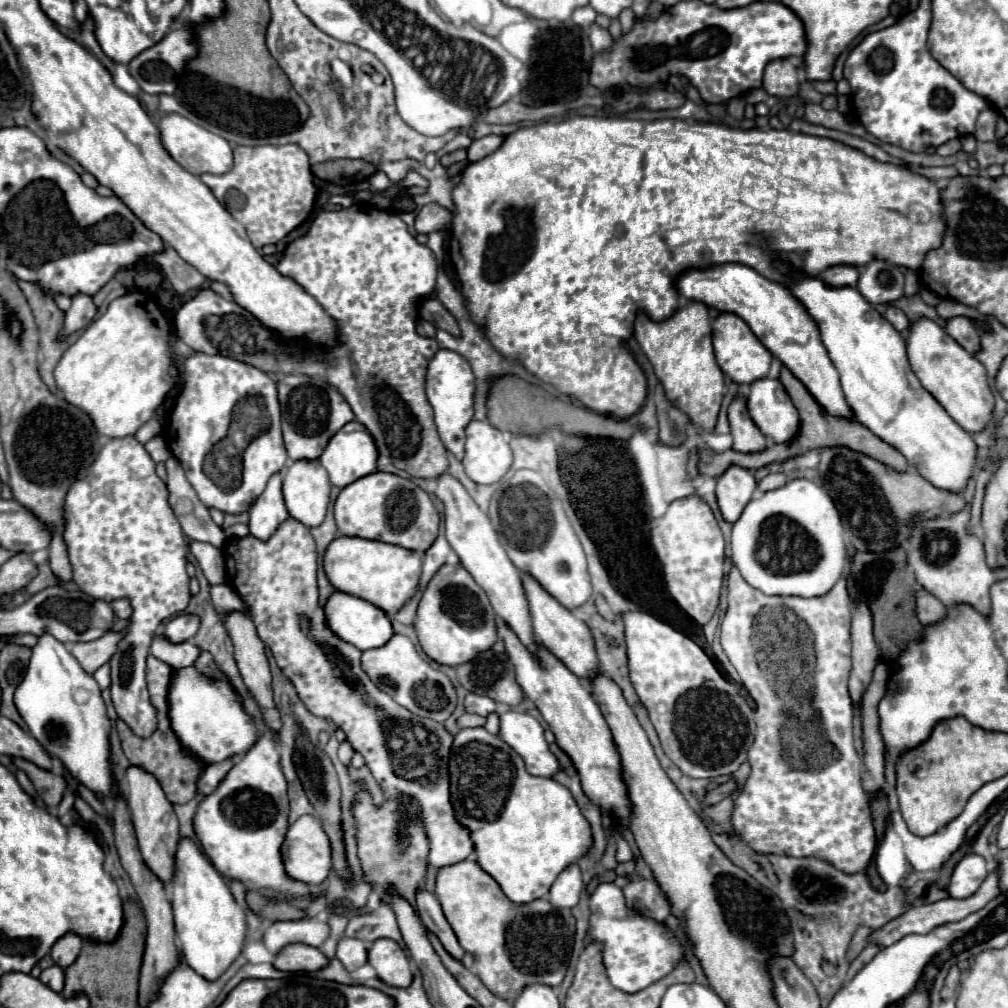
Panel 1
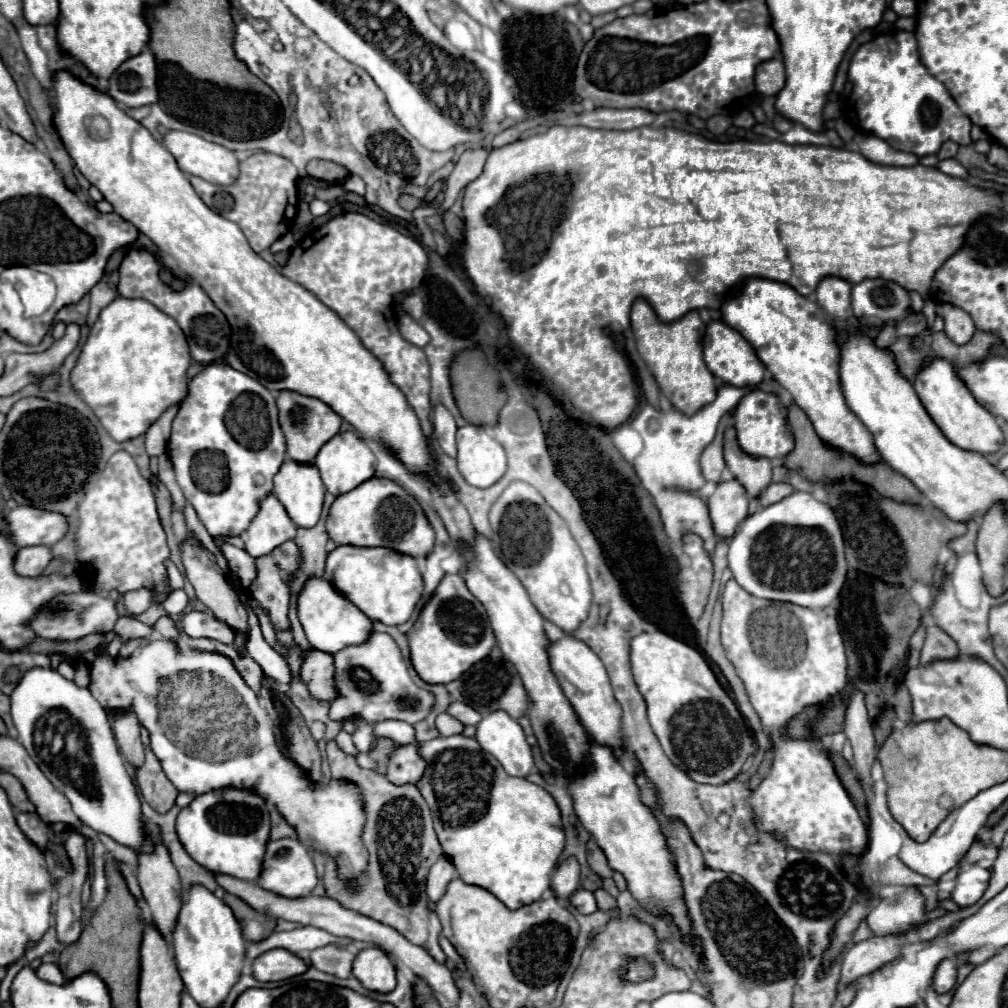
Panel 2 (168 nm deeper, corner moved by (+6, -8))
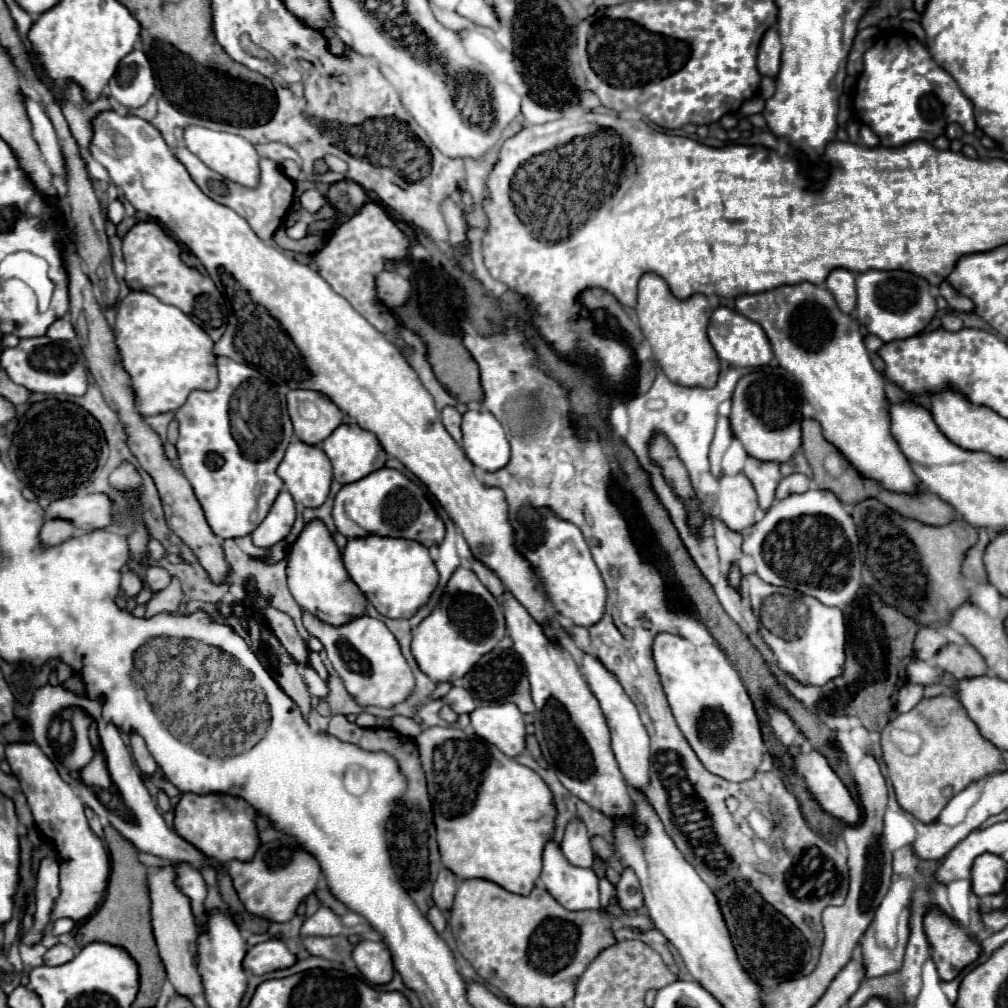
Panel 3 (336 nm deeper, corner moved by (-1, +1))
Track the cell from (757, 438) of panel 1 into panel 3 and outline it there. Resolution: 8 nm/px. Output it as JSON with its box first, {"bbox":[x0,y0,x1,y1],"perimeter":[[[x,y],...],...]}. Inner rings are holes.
{"bbox":[743,457,781,511],"perimeter":[[[747,457],[745,461],[745,469],[743,473],[751,479],[757,497],[759,497],[759,507],[763,511],[767,511],[771,507],[771,503],[775,501],[775,489],[781,481],[781,471],[779,471],[779,463],[773,461],[759,461],[753,457]]]}

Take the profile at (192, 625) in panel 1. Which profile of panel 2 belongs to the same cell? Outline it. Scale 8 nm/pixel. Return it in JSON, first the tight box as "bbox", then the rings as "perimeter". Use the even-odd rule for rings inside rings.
{"bbox":[176,612,236,644],"perimeter":[[[188,612],[178,622],[176,628],[180,632],[186,632],[190,638],[212,638],[224,644],[232,644],[236,634],[222,622],[218,622],[208,612]]]}

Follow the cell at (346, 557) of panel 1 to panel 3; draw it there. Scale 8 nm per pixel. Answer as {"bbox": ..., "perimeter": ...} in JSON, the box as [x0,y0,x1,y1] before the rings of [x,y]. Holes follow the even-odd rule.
{"bbox":[343,535,439,619],"perimeter":[[[367,535],[351,539],[343,551],[343,563],[351,579],[365,593],[367,601],[385,617],[411,619],[419,607],[427,605],[431,593],[439,583],[437,567],[429,549],[417,541]]]}

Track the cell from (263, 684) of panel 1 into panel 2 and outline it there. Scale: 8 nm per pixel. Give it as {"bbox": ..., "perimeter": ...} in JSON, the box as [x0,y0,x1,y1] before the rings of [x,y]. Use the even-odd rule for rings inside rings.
{"bbox":[180,540,248,654],"perimeter":[[[188,540],[186,544],[180,546],[182,550],[182,562],[184,562],[184,568],[186,568],[186,578],[190,580],[190,584],[194,586],[196,590],[196,596],[198,600],[224,624],[228,624],[228,628],[232,628],[236,632],[236,642],[240,644],[238,646],[238,652],[240,654],[246,654],[246,642],[248,642],[248,622],[246,622],[246,610],[242,606],[242,602],[238,600],[238,596],[234,594],[234,590],[230,588],[230,584],[226,582],[222,570],[218,568],[216,564],[216,558],[206,550],[202,548],[196,540]]]}

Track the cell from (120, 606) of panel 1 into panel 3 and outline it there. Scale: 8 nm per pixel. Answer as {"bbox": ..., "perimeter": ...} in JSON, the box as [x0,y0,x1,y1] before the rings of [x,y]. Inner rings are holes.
{"bbox":[145,567,171,593],"perimeter":[[[149,567],[147,575],[145,575],[145,585],[149,585],[153,589],[153,593],[165,589],[171,583],[171,575],[167,569],[163,567]]]}

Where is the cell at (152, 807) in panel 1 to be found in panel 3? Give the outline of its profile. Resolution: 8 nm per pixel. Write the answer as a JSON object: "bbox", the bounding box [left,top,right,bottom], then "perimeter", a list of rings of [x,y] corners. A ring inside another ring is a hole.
{"bbox":[149,865,203,1001],"perimeter":[[[165,865],[163,869],[157,869],[149,875],[149,889],[151,889],[151,915],[153,915],[153,931],[159,947],[159,955],[165,963],[167,977],[179,995],[187,995],[187,999],[193,1001],[195,995],[203,993],[203,983],[197,973],[197,937],[199,929],[191,911],[189,899],[175,887],[173,883],[175,871],[171,865]]]}

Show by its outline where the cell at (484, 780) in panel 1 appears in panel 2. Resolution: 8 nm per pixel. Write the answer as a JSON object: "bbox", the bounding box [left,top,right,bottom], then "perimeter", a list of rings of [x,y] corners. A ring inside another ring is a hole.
{"bbox":[418,734,566,910],"perimeter":[[[464,734],[448,736],[448,738],[440,736],[440,738],[434,738],[434,740],[430,740],[430,742],[422,742],[422,744],[420,744],[420,752],[422,752],[422,756],[428,760],[428,770],[424,772],[424,778],[418,782],[418,790],[422,792],[422,796],[426,798],[426,802],[428,802],[428,806],[430,806],[438,840],[440,840],[444,852],[448,854],[448,858],[452,860],[452,864],[456,866],[460,878],[462,878],[466,884],[476,884],[476,886],[486,888],[486,890],[492,892],[500,902],[504,902],[506,908],[510,908],[510,910],[518,910],[518,908],[522,908],[522,906],[528,906],[528,904],[540,900],[542,894],[550,888],[552,870],[554,870],[554,866],[556,866],[556,862],[558,862],[558,858],[560,858],[560,854],[562,854],[562,850],[564,850],[564,844],[566,844],[566,832],[564,832],[564,824],[562,824],[562,814],[560,814],[560,810],[558,810],[556,800],[554,800],[542,786],[536,786],[536,784],[532,784],[532,782],[526,780],[526,778],[508,776],[508,774],[504,772],[504,768],[500,768],[500,762],[498,762],[492,754],[488,754],[488,752],[484,752],[484,750],[480,748],[480,744],[478,744],[476,738],[468,738],[468,736],[464,736]]]}

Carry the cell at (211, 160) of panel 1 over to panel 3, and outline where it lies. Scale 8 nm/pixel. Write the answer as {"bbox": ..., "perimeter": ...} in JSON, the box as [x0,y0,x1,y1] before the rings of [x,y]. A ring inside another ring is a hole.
{"bbox":[185,127,261,187],"perimeter":[[[185,127],[185,145],[191,153],[195,153],[209,169],[217,171],[225,179],[239,183],[243,187],[257,187],[259,183],[259,161],[261,157],[255,151],[255,145],[243,139],[241,135],[231,135],[225,131],[211,131],[205,127]]]}

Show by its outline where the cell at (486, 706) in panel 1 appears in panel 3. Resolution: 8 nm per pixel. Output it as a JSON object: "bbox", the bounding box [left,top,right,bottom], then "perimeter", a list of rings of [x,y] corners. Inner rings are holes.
{"bbox":[445,687,475,713],"perimeter":[[[451,687],[451,691],[445,695],[445,701],[455,713],[471,713],[475,709],[473,697],[463,687]]]}

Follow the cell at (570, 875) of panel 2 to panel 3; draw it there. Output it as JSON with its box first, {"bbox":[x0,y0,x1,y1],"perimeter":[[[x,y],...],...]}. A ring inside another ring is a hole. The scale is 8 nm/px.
{"bbox":[561,817,595,867],"perimeter":[[[577,817],[577,819],[567,823],[565,835],[563,835],[563,841],[561,841],[561,849],[563,849],[563,853],[565,853],[565,857],[569,859],[571,865],[591,867],[595,853],[591,849],[587,827],[585,827],[583,819]]]}

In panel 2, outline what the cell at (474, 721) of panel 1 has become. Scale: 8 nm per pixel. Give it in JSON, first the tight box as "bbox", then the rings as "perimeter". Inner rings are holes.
{"bbox":[436,714,464,736],"perimeter":[[[440,714],[436,718],[436,726],[438,726],[442,736],[454,736],[454,734],[464,732],[464,724],[460,724],[460,720],[456,720],[456,718],[448,716],[448,714]]]}

